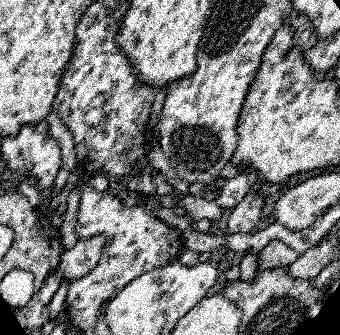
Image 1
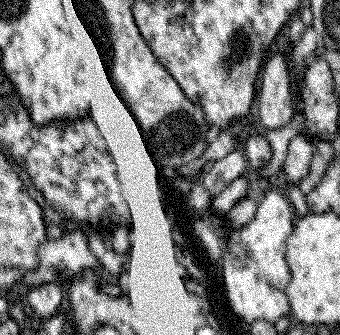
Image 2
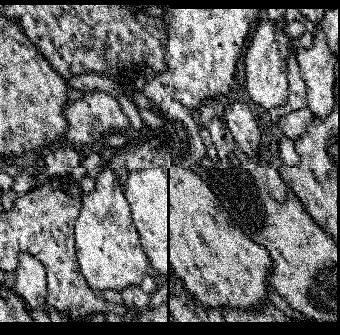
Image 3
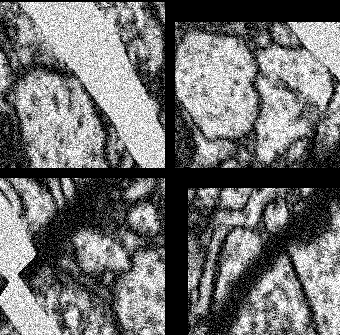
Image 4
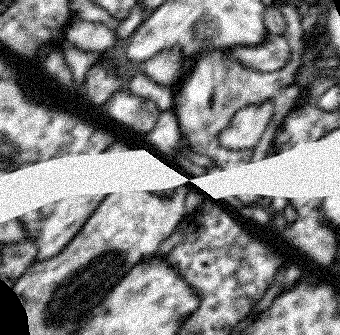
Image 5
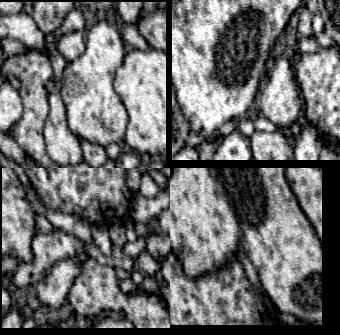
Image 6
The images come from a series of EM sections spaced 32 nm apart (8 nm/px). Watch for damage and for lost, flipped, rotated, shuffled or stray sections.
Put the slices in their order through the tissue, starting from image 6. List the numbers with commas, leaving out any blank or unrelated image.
6, 5, 2, 4, 1, 3

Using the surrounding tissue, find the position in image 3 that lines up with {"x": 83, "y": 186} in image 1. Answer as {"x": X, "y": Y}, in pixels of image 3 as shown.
{"x": 142, "y": 89}

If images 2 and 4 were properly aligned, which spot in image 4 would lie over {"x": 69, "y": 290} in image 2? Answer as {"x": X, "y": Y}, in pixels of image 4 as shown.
{"x": 113, "y": 217}

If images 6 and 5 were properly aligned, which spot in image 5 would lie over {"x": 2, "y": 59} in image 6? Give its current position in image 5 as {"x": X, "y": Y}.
{"x": 201, "y": 156}

